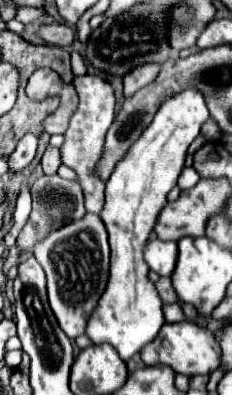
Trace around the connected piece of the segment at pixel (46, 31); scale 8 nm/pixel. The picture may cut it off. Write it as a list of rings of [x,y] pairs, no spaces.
[[[50,23],[50,25],[40,25],[36,29],[36,35],[46,43],[46,45],[58,45],[58,47],[66,47],[72,43],[74,31],[68,25],[58,25],[58,23]]]

